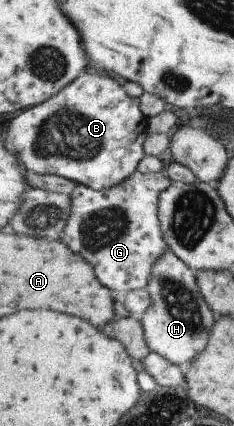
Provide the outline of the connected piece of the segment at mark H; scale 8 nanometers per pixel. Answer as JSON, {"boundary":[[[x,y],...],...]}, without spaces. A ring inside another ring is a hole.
{"boundary":[[[167,250],[159,258],[157,265],[162,267],[156,271],[153,278],[149,278],[149,284],[146,286],[153,298],[153,304],[140,318],[145,329],[145,338],[153,352],[167,358],[187,373],[189,366],[207,348],[216,314],[199,290],[197,272],[191,266],[187,266],[187,262],[183,262],[173,250]]]}

